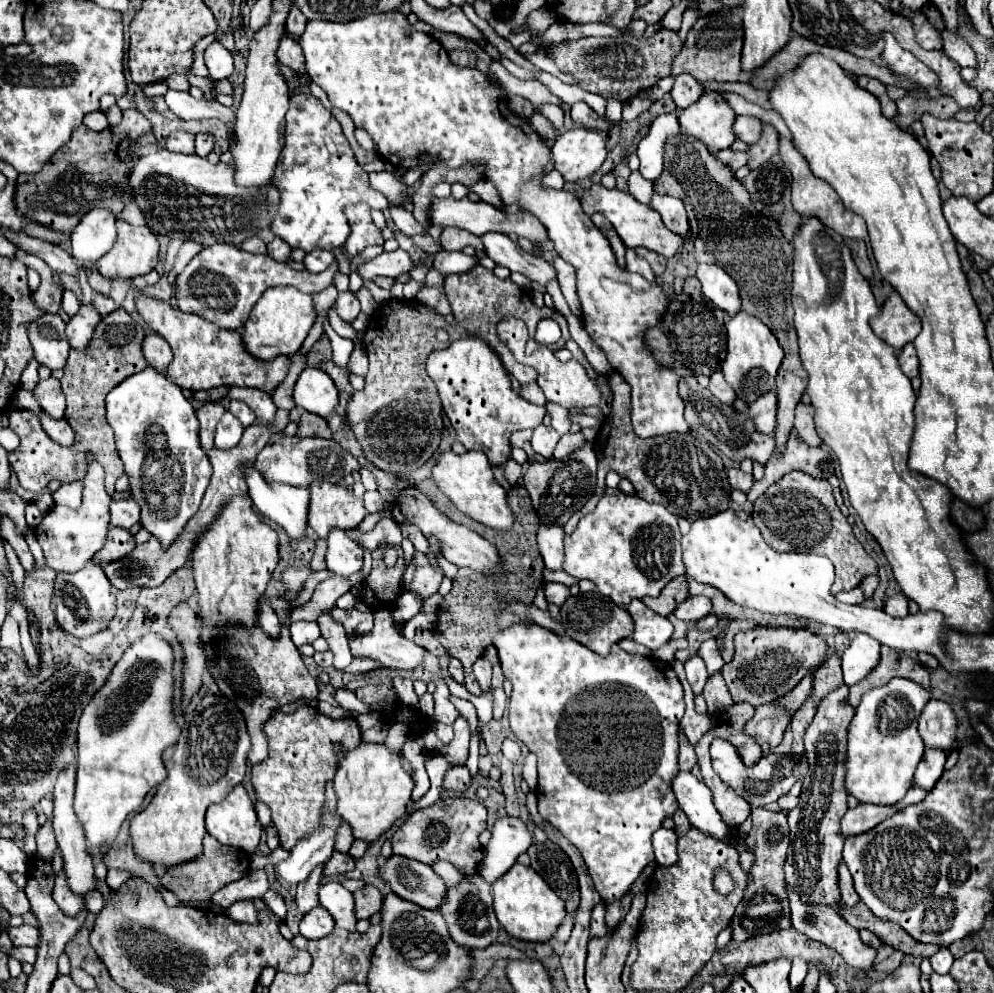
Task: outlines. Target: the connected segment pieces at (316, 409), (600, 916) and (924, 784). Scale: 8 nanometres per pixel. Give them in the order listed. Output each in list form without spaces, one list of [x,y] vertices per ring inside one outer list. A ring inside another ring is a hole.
[[[305,368],[295,382],[293,400],[299,408],[327,418],[339,406],[339,390],[323,370]]]
[[[599,902],[599,904],[593,908],[589,934],[591,934],[591,938],[603,938],[603,936],[607,934],[607,928],[605,928],[605,906],[603,906],[603,902]]]
[[[925,748],[923,760],[919,762],[917,772],[915,772],[915,784],[929,792],[941,778],[943,764],[945,764],[945,752],[935,750],[935,748]]]

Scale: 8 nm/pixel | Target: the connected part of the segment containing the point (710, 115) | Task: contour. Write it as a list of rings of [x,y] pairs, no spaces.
[[[717,92],[703,94],[695,104],[679,112],[679,124],[685,134],[705,142],[709,150],[725,150],[735,142],[735,112]]]

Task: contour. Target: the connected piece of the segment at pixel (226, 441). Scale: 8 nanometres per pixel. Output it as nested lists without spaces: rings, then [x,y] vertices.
[[[225,412],[217,424],[217,430],[215,430],[215,446],[223,448],[223,450],[237,446],[237,442],[241,440],[241,434],[243,434],[241,422],[233,414]]]

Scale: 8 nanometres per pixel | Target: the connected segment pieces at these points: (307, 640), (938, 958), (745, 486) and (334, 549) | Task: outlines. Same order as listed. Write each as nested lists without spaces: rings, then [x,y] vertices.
[[[293,622],[291,624],[291,640],[297,648],[303,644],[313,644],[319,638],[319,626],[317,622]]]
[[[939,948],[929,960],[931,960],[931,966],[933,966],[933,970],[935,970],[937,974],[949,974],[955,958],[951,956],[951,952],[949,952],[947,948]]]
[[[731,468],[731,470],[727,470],[727,476],[729,476],[731,488],[737,488],[737,490],[741,490],[745,494],[749,492],[749,488],[753,484],[753,474],[743,472],[741,468]]]
[[[333,528],[327,536],[327,568],[339,576],[351,576],[363,566],[363,550],[341,528]]]

